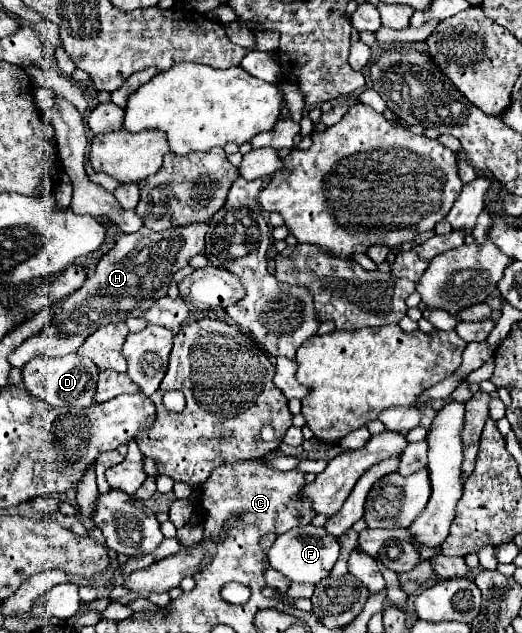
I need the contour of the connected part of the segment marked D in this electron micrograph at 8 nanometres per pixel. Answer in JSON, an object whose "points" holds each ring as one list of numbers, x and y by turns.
{"points":[[68,354,62,358,48,358,40,356,36,360,30,360,22,368,24,388,30,396,44,400,52,408,60,406,76,406,76,408,88,408,94,404,94,390,98,380,98,368,92,360,82,358,78,354]]}

